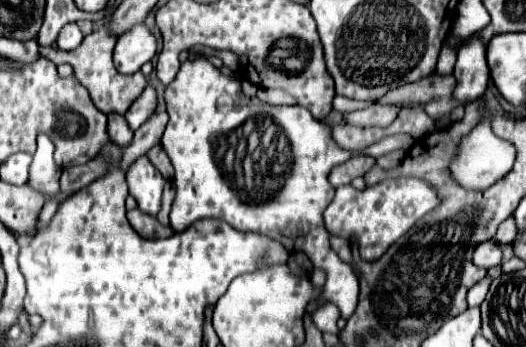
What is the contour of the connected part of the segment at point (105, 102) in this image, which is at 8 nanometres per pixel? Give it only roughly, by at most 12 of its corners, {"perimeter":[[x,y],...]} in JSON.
{"perimeter":[[110,22],[72,50],[40,48],[70,64],[104,114],[124,114],[146,86],[142,72],[112,64]]}

